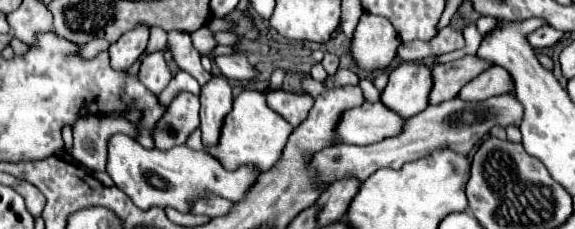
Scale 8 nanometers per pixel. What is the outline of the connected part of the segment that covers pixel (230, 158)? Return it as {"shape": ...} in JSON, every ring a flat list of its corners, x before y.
{"shape":[[247,87,233,99,233,111,227,115,227,121,223,123,221,141,217,147,209,149,209,153,227,171,235,171,241,165,253,165,257,171,263,173,263,171,269,171,277,163,287,143,287,137,291,133,293,133,293,125,287,123,279,113,275,113,267,105,265,93,255,87]]}

